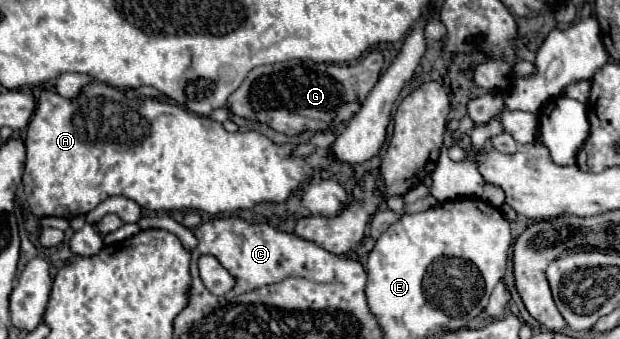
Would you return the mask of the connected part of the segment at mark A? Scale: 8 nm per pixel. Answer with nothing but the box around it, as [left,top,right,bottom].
[22,81,330,219]

